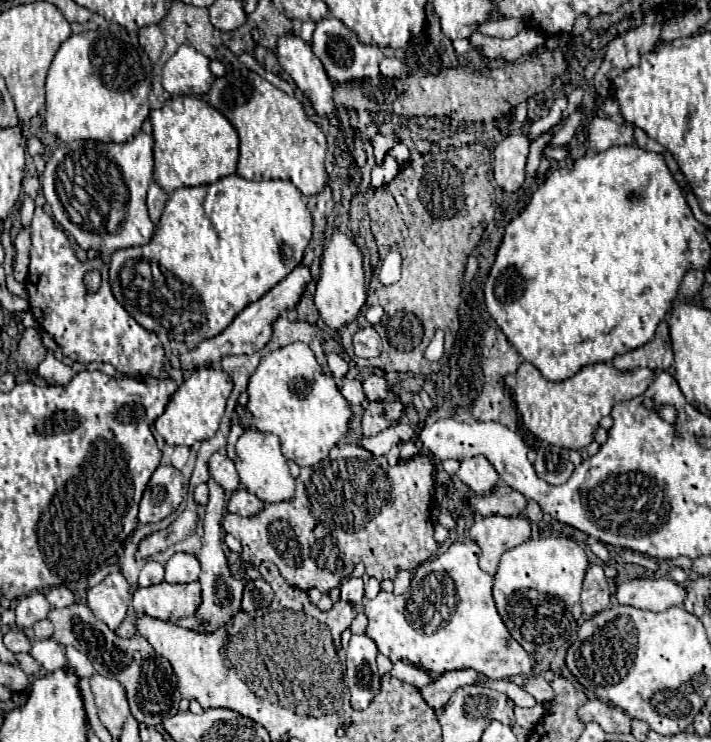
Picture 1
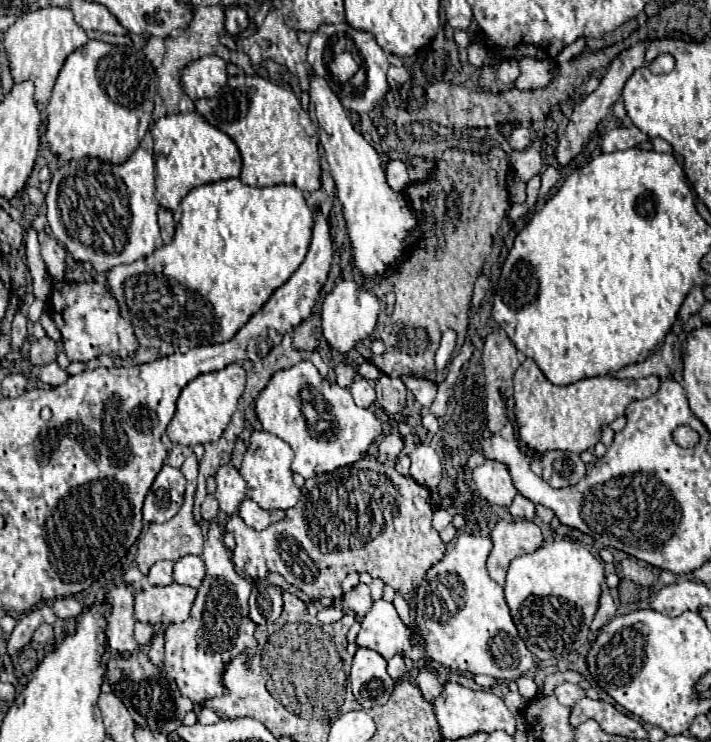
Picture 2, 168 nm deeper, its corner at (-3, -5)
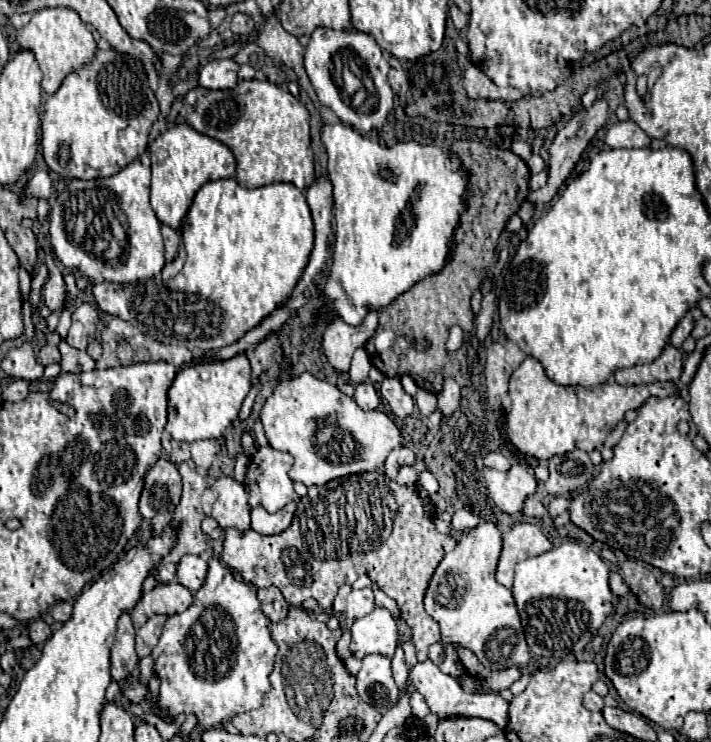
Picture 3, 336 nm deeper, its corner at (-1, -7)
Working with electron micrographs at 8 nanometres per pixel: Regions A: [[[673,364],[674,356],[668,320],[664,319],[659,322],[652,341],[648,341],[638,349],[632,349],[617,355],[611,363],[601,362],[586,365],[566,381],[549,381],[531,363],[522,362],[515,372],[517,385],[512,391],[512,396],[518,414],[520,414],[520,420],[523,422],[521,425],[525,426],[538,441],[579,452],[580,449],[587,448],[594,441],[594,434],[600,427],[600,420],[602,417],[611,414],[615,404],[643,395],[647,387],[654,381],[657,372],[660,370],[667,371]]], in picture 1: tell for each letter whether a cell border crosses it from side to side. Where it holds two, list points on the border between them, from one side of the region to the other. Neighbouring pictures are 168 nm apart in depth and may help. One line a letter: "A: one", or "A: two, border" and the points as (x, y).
A: two, border (611, 362), (619, 370), (648, 366), (656, 373)

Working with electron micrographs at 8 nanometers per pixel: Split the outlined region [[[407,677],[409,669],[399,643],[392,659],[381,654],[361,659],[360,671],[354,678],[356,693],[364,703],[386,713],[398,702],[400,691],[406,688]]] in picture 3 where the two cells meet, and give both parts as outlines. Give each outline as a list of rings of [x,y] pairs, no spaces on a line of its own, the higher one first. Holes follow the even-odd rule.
[[[401,643],[398,644],[394,656],[391,659],[391,670],[393,677],[399,690],[404,690],[407,684],[407,677],[409,677],[409,669],[405,663],[404,651],[401,648]]]
[[[370,654],[361,659],[361,668],[356,674],[355,689],[364,703],[386,713],[399,699],[400,691],[396,686],[391,670],[391,659],[381,654]]]

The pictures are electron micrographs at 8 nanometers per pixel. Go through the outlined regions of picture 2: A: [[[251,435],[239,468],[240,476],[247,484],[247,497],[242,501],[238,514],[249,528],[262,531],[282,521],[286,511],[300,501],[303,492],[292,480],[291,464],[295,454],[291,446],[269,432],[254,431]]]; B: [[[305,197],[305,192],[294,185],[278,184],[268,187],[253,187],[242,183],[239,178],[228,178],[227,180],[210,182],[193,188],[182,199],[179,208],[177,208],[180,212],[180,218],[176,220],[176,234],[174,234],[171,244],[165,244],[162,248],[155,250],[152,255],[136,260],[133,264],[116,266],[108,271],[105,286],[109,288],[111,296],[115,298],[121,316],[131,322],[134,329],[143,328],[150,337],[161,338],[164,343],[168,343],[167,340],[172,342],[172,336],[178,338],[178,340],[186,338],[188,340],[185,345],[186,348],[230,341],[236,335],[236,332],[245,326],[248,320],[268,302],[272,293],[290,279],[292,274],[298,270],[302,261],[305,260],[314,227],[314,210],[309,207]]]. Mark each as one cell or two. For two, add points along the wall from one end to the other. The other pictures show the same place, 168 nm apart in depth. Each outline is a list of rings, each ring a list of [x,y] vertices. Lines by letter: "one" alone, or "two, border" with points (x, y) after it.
A: two, border (247, 497), (264, 509), (278, 508), (285, 511)
B: one

